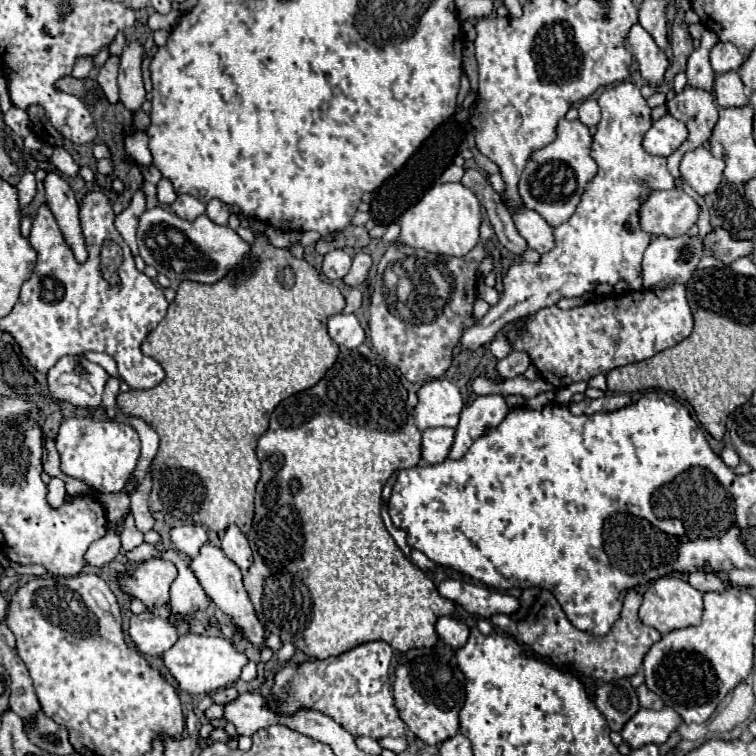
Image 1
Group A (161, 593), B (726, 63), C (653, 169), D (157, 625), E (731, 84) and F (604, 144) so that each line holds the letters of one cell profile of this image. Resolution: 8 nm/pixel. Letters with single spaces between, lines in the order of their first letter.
A
B
C F
D
E

